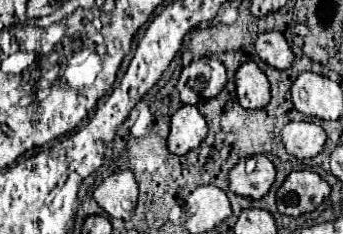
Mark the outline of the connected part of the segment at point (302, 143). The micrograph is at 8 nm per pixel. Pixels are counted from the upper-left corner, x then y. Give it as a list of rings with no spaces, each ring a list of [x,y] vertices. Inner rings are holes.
[[[289,122],[281,134],[287,152],[297,158],[313,158],[325,144],[325,130],[315,122]]]

